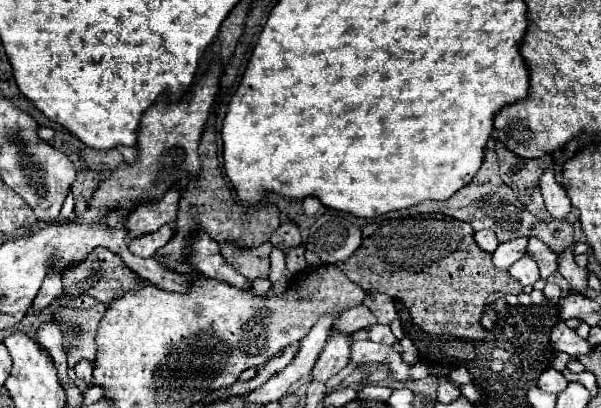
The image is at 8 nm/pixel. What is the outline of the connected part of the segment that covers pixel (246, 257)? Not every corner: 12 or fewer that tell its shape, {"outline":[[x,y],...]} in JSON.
{"outline":[[220,243],[222,257],[250,281],[268,277],[270,243],[240,249]]}

